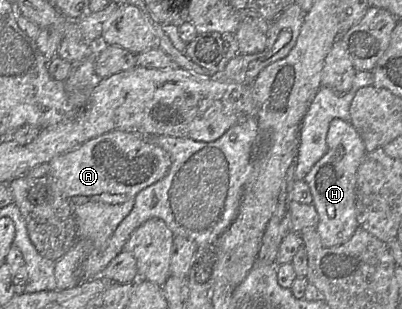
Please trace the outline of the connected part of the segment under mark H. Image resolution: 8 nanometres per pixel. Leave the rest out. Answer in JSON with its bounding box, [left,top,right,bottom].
[304,118,366,247]

